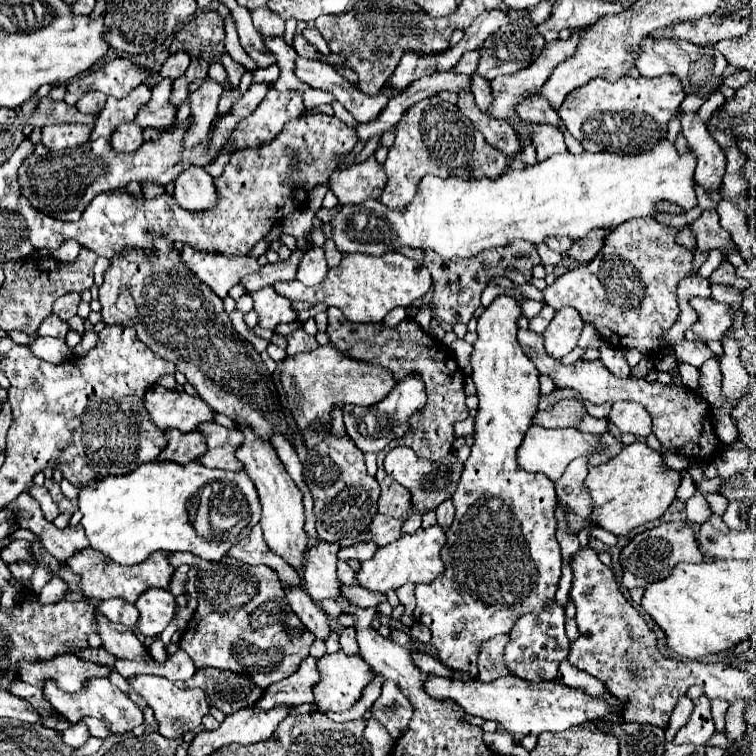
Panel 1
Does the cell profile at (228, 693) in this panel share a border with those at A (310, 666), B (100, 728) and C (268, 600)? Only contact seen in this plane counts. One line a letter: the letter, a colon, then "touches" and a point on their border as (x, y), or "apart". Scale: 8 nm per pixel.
A: touches (259, 698)
B: apart
C: touches (234, 672)

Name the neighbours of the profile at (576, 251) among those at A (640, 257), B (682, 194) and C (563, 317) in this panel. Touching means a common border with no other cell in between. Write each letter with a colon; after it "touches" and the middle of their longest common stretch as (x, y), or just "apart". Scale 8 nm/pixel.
A: touches (598, 251)
B: touches (590, 231)
C: apart

